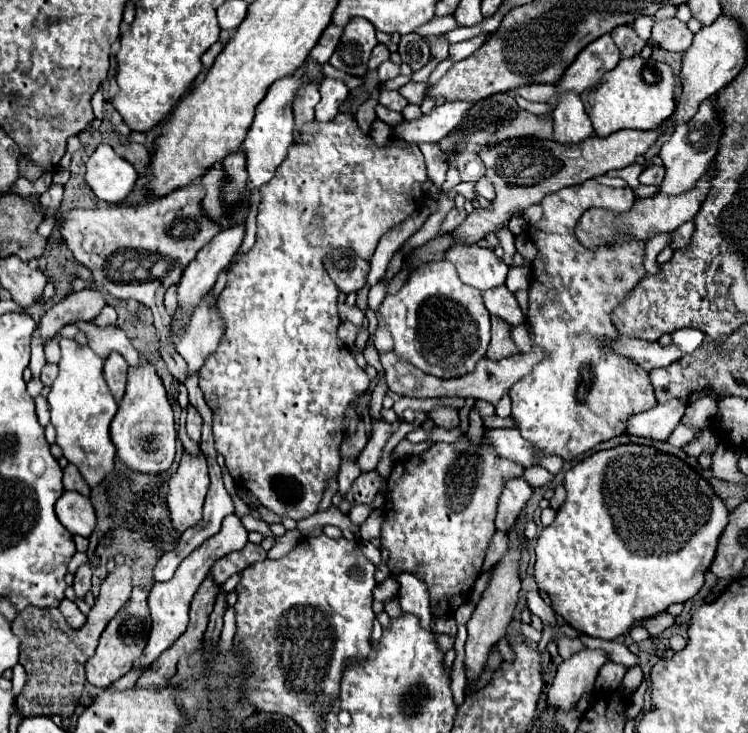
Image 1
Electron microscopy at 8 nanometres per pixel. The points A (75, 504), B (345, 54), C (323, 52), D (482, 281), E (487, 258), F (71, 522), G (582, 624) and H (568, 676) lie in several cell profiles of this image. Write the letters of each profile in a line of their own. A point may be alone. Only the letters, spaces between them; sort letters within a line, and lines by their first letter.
A F
B
C
D E
G
H

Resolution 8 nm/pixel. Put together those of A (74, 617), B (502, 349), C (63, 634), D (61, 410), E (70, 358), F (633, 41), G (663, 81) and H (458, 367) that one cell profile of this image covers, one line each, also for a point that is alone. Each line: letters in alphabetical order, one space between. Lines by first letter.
A
B
C
D E
F
G
H

